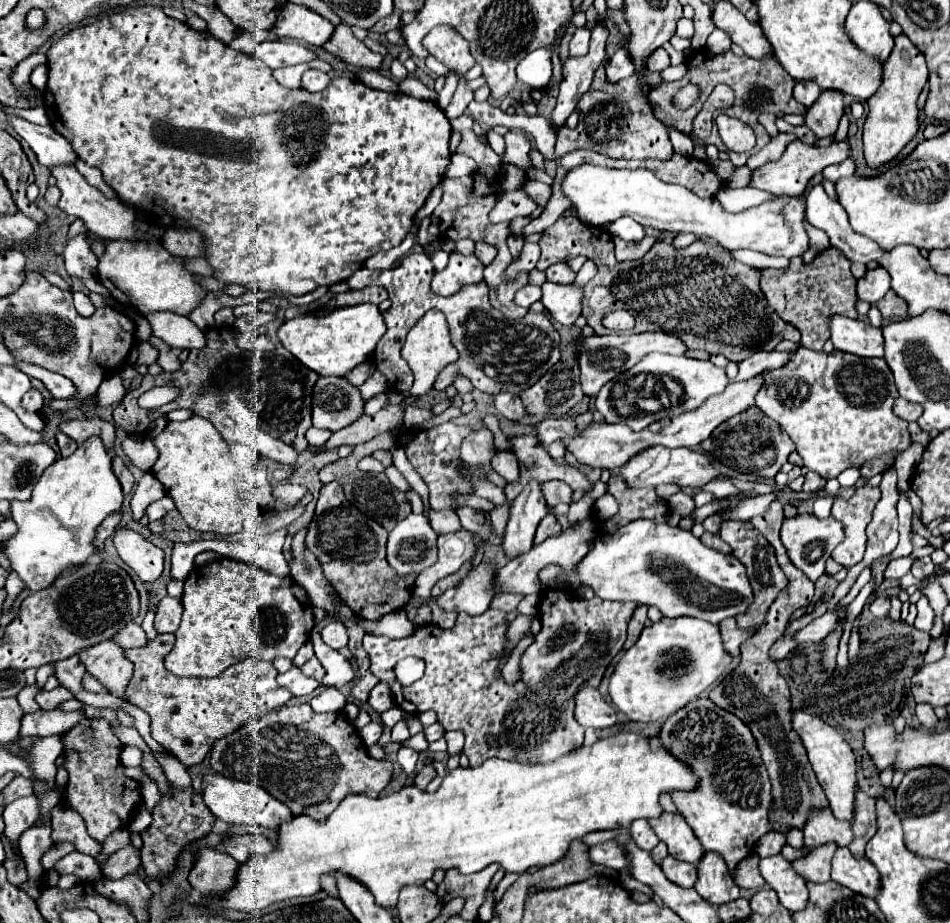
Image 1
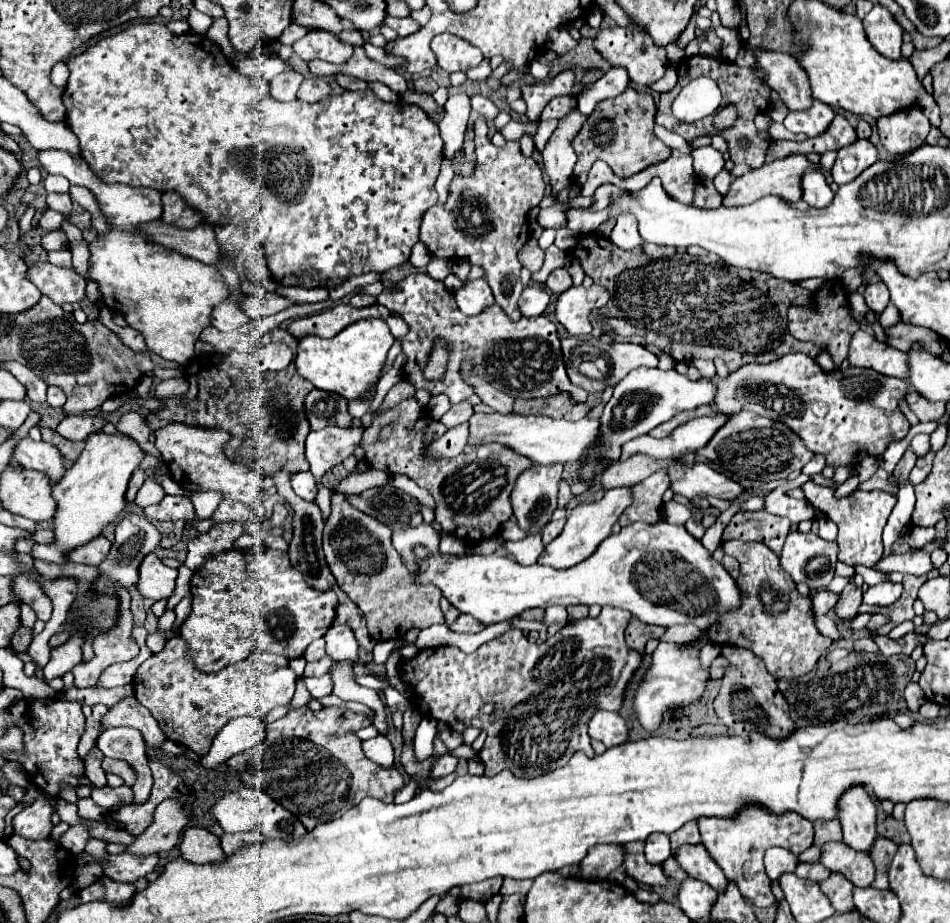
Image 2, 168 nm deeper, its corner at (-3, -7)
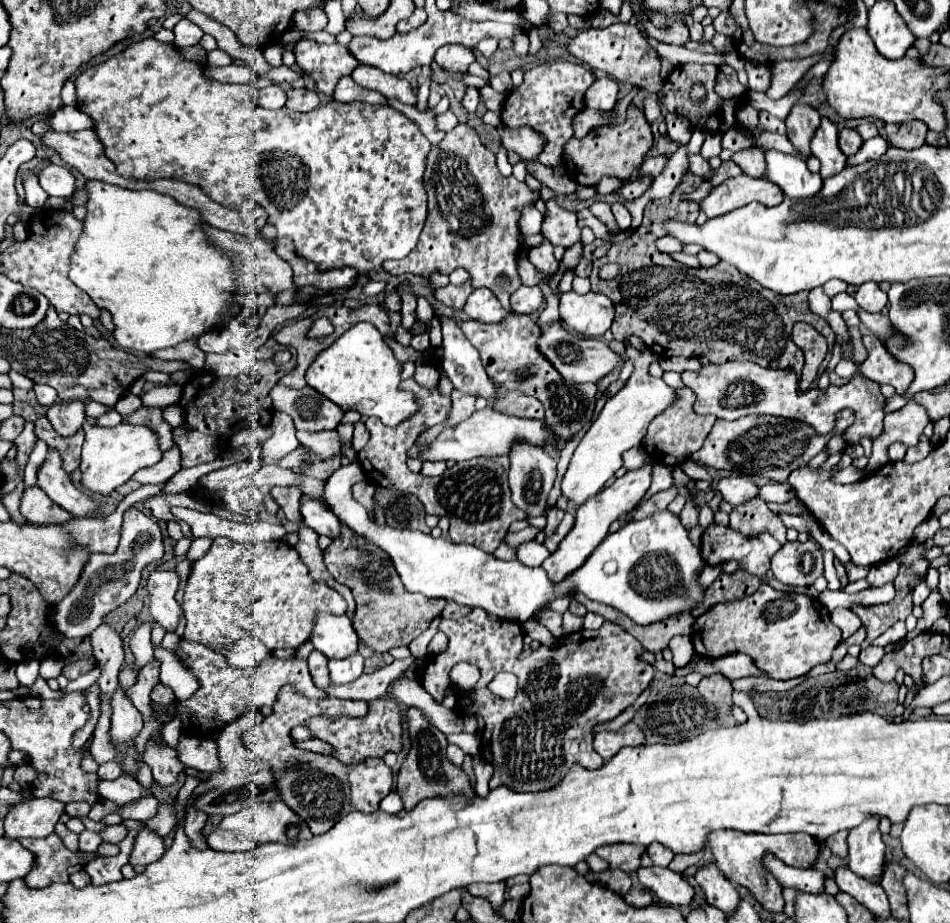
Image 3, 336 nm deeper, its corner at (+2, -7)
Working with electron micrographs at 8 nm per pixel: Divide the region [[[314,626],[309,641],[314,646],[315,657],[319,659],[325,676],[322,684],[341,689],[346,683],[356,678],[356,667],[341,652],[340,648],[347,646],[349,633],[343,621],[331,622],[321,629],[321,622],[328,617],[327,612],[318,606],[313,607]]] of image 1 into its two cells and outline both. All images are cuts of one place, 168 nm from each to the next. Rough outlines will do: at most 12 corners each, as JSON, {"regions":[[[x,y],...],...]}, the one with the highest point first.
{"regions":[[[313,607],[309,641],[325,676],[322,684],[341,689],[356,678],[356,667],[323,642],[327,612]],[[331,622],[321,630],[327,646],[335,650],[348,644],[348,627]]]}

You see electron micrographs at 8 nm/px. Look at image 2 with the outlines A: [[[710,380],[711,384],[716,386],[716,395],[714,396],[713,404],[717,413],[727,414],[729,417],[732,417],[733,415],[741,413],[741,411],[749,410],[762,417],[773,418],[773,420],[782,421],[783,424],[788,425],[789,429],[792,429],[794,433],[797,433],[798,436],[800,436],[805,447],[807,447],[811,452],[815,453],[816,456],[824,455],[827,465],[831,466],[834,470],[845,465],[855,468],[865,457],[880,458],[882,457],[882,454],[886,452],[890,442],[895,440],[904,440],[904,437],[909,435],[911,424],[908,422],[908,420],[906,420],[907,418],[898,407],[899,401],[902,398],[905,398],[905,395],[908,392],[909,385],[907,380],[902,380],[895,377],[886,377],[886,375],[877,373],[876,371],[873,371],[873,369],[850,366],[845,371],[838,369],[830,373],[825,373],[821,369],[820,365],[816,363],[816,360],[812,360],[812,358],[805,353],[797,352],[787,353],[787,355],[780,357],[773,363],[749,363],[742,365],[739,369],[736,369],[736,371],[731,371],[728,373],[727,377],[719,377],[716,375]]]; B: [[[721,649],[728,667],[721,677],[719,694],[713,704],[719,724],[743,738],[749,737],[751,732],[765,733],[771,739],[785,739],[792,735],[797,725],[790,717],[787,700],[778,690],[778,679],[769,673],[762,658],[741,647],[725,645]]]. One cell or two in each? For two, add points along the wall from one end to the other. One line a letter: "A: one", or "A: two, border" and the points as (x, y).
A: one
B: one

